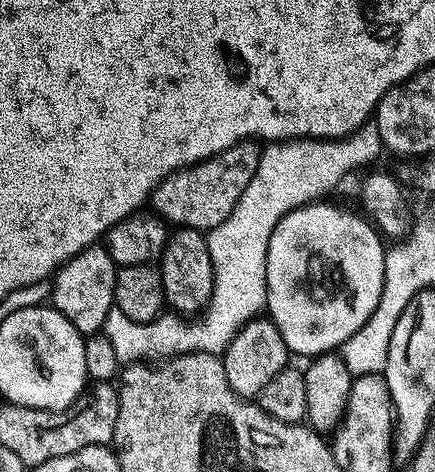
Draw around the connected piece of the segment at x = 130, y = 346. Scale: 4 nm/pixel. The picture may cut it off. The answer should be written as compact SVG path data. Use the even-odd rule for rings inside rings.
M367 120L363 122L362 125L356 127L356 129L348 133L346 136L342 137L332 137L332 138L318 138L318 137L289 137L286 140L271 140L262 147L259 163L257 164L257 170L253 172L252 179L249 180L248 186L240 194L240 198L236 200L236 204L232 211L229 212L227 219L222 220L221 224L213 227L209 233L206 235L207 248L209 250L209 256L211 257L211 264L213 270L214 280L211 284L211 292L209 297L206 299L205 307L207 306L207 311L203 314L203 319L200 322L186 322L186 317L180 316L175 312L164 312L155 319L154 322L134 322L129 320L129 316L125 316L125 312L120 310L111 309L108 313L108 318L105 320L102 326L102 333L106 334L109 344L113 344L113 349L117 351L117 356L119 357L120 363L123 364L143 364L148 360L147 358L159 358L155 360L166 360L169 358L176 357L181 354L196 354L197 352L205 352L206 354L217 354L222 355L223 351L226 350L227 345L235 339L235 334L242 328L246 326L248 322L260 317L264 313L265 307L267 305L267 253L269 252L269 240L273 236L273 228L277 228L279 223L285 215L291 210L299 209L301 204L307 204L312 201L311 198L314 194L325 194L329 190L333 189L343 177L346 176L350 170L355 170L358 166L363 166L366 162L371 162L375 158L375 153L378 150L382 151L384 149L384 144L379 138L379 129L374 120Z

